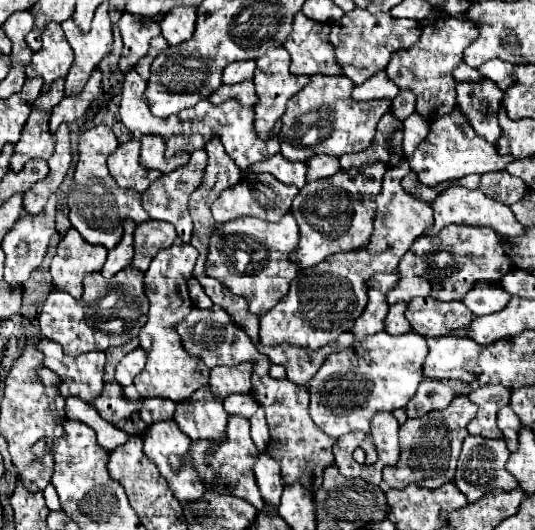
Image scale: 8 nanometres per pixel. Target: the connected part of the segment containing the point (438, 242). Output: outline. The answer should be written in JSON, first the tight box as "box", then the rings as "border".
{"box":[398,225,514,301],"border":[[[450,225],[434,237],[426,235],[418,237],[398,265],[402,277],[416,277],[422,275],[424,271],[432,273],[432,277],[438,277],[444,289],[440,293],[430,295],[440,297],[440,301],[458,301],[458,299],[462,301],[462,297],[472,289],[472,283],[476,281],[500,283],[500,279],[512,269],[514,263],[502,249],[500,237],[494,233],[494,229],[480,229],[480,227],[474,229],[464,225]]]}

